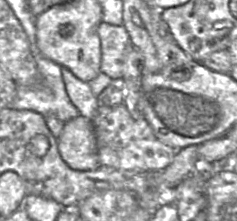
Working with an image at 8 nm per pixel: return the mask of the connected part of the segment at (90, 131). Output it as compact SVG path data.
M79 115L64 123L63 131L60 137L56 139L60 156L71 169L76 171L90 171L100 166L94 127L88 118Z

